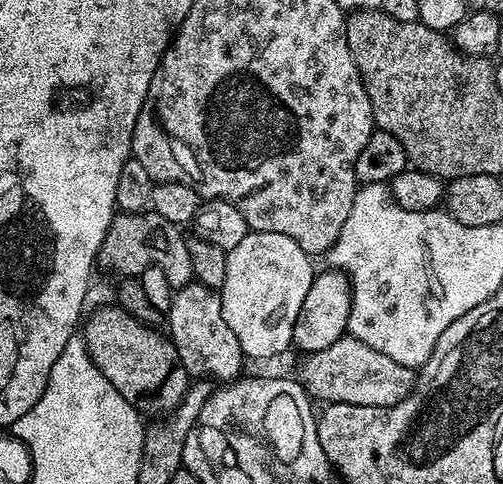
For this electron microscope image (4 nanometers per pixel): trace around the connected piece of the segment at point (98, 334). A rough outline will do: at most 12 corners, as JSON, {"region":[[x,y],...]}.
{"region":[[119,306],[82,324],[88,357],[141,409],[190,387],[163,331]]}

